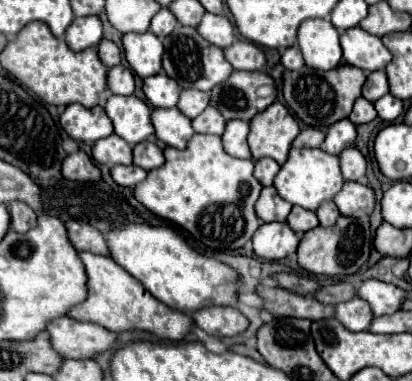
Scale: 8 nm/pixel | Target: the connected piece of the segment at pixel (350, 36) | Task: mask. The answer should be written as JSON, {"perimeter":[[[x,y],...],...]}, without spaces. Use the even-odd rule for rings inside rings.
{"perimeter":[[[360,26],[342,32],[340,44],[344,52],[344,62],[362,68],[364,72],[382,70],[392,60],[392,54],[382,44],[382,40],[364,32]]]}

